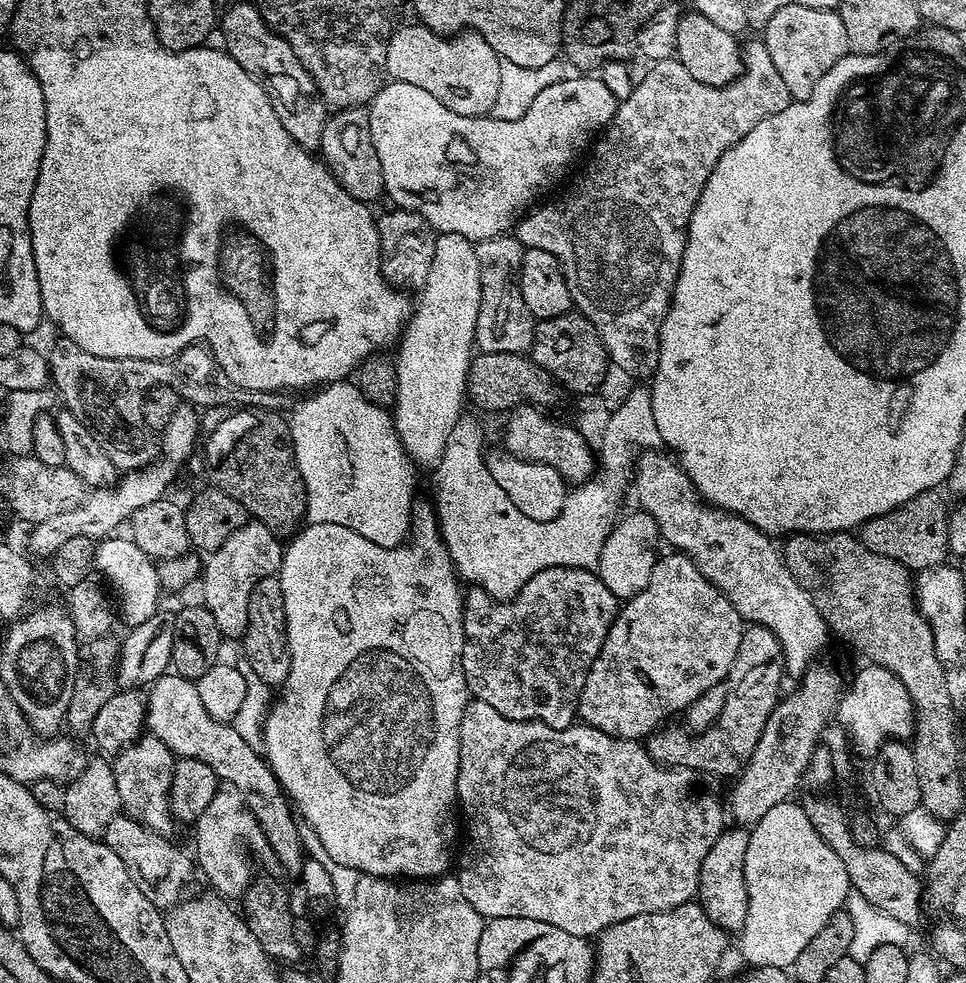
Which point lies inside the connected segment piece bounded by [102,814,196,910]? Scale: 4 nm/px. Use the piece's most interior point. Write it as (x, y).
(162, 871)

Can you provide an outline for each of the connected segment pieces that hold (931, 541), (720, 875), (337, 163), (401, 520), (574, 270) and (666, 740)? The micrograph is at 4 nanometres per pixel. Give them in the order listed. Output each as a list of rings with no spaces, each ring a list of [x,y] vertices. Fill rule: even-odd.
[[[939,491],[923,492],[899,504],[886,514],[878,514],[870,518],[858,529],[858,539],[874,554],[882,554],[882,558],[894,558],[894,562],[902,562],[910,570],[921,568],[937,568],[949,559],[948,551],[948,518],[949,505],[944,505]]]
[[[732,826],[720,833],[718,842],[710,846],[710,854],[702,862],[698,902],[704,907],[704,913],[717,926],[729,934],[739,934],[746,926],[748,909],[748,891],[746,890],[746,846],[749,829],[744,826]]]
[[[367,107],[342,108],[333,111],[322,130],[319,155],[322,157],[332,177],[354,198],[373,202],[385,195],[382,178],[382,162],[378,162],[378,150],[374,150],[374,138],[370,138],[370,118]]]
[[[333,382],[305,396],[308,397],[290,415],[290,427],[298,470],[306,486],[307,523],[346,526],[387,548],[405,543],[412,527],[412,506],[418,496],[418,468],[404,451],[391,411],[370,402],[352,382]]]
[[[745,43],[742,55],[744,70],[740,73],[740,77],[721,88],[706,86],[706,82],[698,82],[698,78],[693,78],[690,70],[686,70],[686,66],[682,66],[675,58],[655,61],[651,65],[652,69],[641,80],[639,77],[633,83],[630,98],[619,101],[616,117],[595,141],[594,147],[591,149],[591,152],[593,151],[592,161],[585,166],[584,173],[573,182],[572,189],[565,196],[560,196],[557,200],[550,201],[549,204],[541,203],[539,206],[533,207],[531,211],[521,216],[515,225],[514,235],[525,248],[546,250],[546,254],[554,254],[554,258],[558,258],[575,311],[579,312],[581,316],[585,316],[596,327],[604,343],[604,348],[608,352],[609,361],[615,367],[617,364],[628,376],[651,378],[656,373],[658,354],[660,353],[660,327],[668,313],[668,307],[672,301],[672,291],[680,273],[684,243],[688,240],[688,220],[692,216],[694,206],[698,202],[718,158],[722,158],[722,154],[726,150],[730,150],[742,138],[746,138],[746,134],[750,134],[750,130],[754,130],[754,126],[758,126],[758,122],[771,116],[780,115],[782,110],[786,110],[788,104],[793,103],[790,90],[786,90],[786,85],[782,82],[777,68],[774,67],[773,60],[770,59],[770,50],[766,50],[764,43]]]
[[[748,624],[740,646],[740,657],[729,671],[728,697],[718,718],[705,732],[693,734],[687,727],[661,727],[647,737],[646,747],[658,764],[670,768],[693,768],[701,774],[736,778],[754,754],[758,738],[766,730],[766,718],[781,699],[780,679],[785,679],[784,655],[778,638],[766,626]]]

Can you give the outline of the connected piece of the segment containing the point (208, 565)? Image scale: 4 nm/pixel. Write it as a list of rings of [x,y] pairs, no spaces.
[[[249,519],[247,524],[234,530],[234,534],[230,534],[230,538],[226,538],[218,550],[207,553],[198,585],[204,595],[202,603],[210,610],[210,614],[214,614],[214,622],[218,622],[221,637],[243,637],[250,618],[250,594],[254,594],[254,586],[258,586],[262,578],[279,573],[284,550],[281,537],[275,536],[260,521]]]

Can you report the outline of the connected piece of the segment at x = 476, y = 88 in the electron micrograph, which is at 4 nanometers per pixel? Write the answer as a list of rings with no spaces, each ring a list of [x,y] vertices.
[[[419,22],[397,27],[388,40],[386,72],[392,80],[410,82],[410,86],[422,86],[434,94],[442,106],[463,116],[486,116],[498,102],[498,86],[502,86],[500,55],[471,30],[457,32],[449,37],[439,36],[434,30]]]

